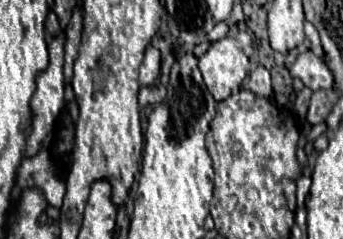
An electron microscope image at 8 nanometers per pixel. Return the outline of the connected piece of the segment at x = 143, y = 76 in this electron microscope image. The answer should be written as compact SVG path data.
M149 46L139 68L139 82L141 86L153 86L161 73L161 53L157 48Z

